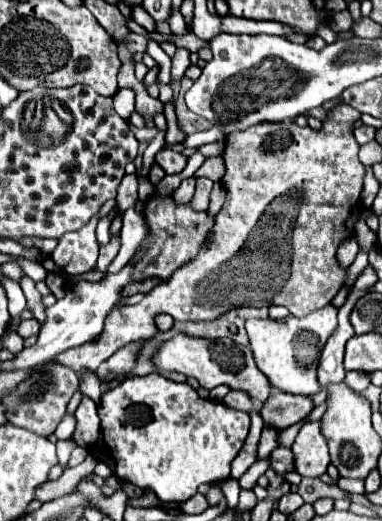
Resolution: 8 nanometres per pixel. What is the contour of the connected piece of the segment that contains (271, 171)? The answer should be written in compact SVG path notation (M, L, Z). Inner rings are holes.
M340 101L338 105L334 105L332 109L326 111L326 119L322 121L322 129L318 129L318 131L314 131L310 127L298 127L296 123L260 123L260 125L256 125L252 129L228 135L228 139L226 139L226 155L222 153L224 163L226 163L226 173L224 173L224 177L220 181L224 185L224 189L226 189L226 203L222 205L220 213L216 215L216 225L212 227L212 237L208 237L208 245L204 245L204 249L200 249L200 253L192 261L188 261L188 265L182 265L166 283L154 287L140 303L124 307L124 309L112 309L112 313L108 313L108 319L104 323L104 331L96 341L90 341L86 345L76 347L76 349L68 349L68 351L60 353L58 357L54 357L54 361L62 363L66 367L72 367L76 373L80 373L84 369L96 371L100 367L100 363L104 363L112 353L116 353L116 349L120 349L120 347L124 347L124 345L128 345L132 341L140 341L140 339L152 337L154 331L156 331L154 317L158 313L168 313L178 321L188 321L188 319L190 321L210 321L210 319L216 319L218 315L222 315L222 313L226 313L226 311L230 311L234 307L284 305L294 317L306 317L308 313L328 305L332 301L332 297L342 289L344 275L346 275L346 271L340 269L338 261L336 261L338 245L354 235L354 225L362 215L362 199L360 199L360 195L362 195L362 187L364 187L362 183L364 183L366 167L360 165L360 159L358 159L360 145L356 143L354 133L352 133L354 131L354 123L358 119L360 119L360 113L356 109L352 109L348 103Z

